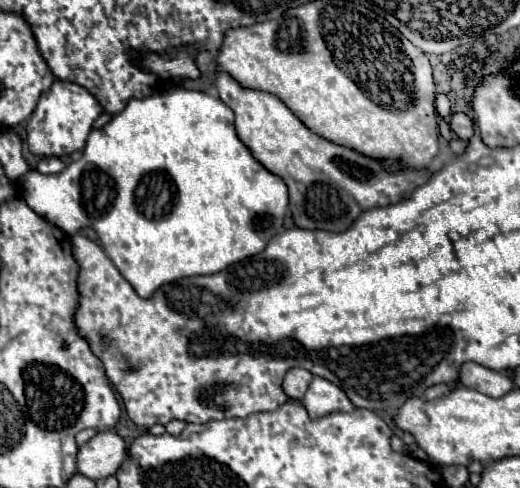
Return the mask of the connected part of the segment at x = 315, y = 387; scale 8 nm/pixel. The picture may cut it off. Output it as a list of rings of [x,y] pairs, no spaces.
[[[319,376],[313,378],[301,404],[307,408],[311,418],[323,418],[333,412],[353,412],[355,410],[355,406],[349,402],[349,398],[345,396],[341,388],[337,388],[335,384]]]

